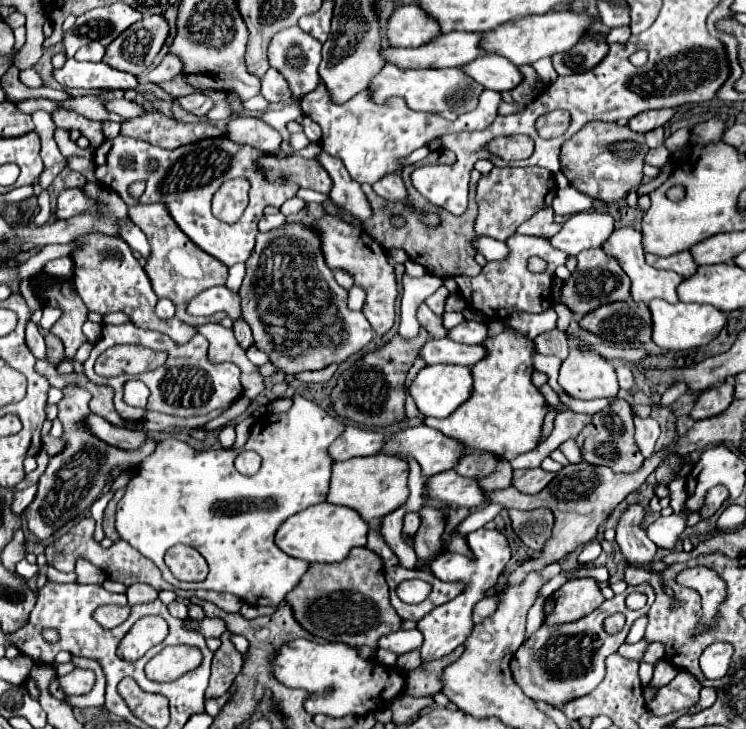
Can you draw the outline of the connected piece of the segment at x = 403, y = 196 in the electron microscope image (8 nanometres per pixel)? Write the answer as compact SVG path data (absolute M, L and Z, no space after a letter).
M388 174L380 182L374 184L374 192L390 202L404 202L408 204L408 192L404 188L404 182L400 174Z

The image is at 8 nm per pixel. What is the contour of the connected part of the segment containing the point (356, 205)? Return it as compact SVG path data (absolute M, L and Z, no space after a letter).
M320 154L318 162L324 166L324 170L330 174L334 186L330 190L330 200L350 212L352 216L358 216L362 220L372 218L372 208L368 198L364 196L360 184L350 178L350 174L344 170L344 164L338 158L332 158L328 154Z

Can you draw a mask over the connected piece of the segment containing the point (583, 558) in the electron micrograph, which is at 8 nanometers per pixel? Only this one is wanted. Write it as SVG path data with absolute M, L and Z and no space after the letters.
M590 542L588 546L584 546L584 550L582 550L582 554L578 556L578 560L582 562L582 564L586 564L586 562L592 562L592 560L596 560L596 554L600 552L600 546L596 544L596 542Z

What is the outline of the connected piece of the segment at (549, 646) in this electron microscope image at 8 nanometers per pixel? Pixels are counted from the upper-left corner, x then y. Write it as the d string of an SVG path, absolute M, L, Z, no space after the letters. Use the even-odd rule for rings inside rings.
M640 584L640 588L630 586L624 594L618 594L612 600L606 600L588 618L582 618L582 620L572 622L572 624L562 624L562 626L542 624L540 630L534 632L532 638L522 648L518 648L518 652L514 654L514 658L510 662L510 670L514 674L516 684L524 690L526 696L544 700L544 702L554 704L554 706L562 706L564 702L568 702L572 698L578 698L578 696L584 696L584 694L592 692L604 680L604 674L606 674L604 660L624 644L632 622L636 618L648 614L648 608L652 606L652 602L654 602L652 586L650 584ZM634 590L640 590L648 596L646 606L640 608L640 610L628 610L624 606L626 594L630 594ZM618 612L626 616L626 624L620 632L608 634L604 630L604 620L612 614L618 614Z

